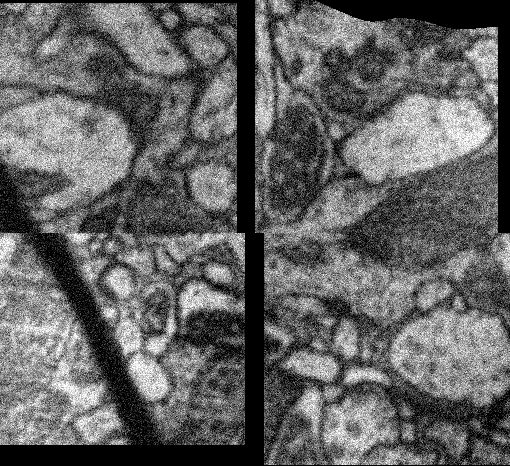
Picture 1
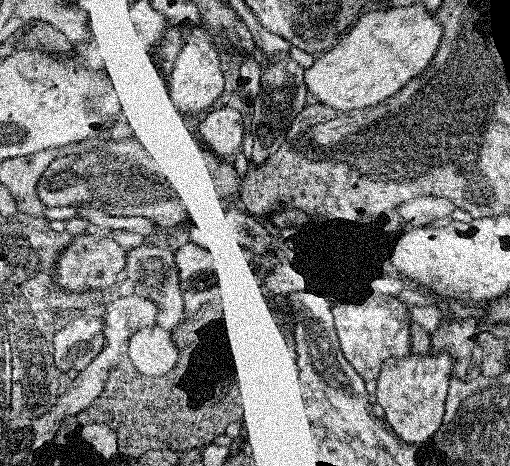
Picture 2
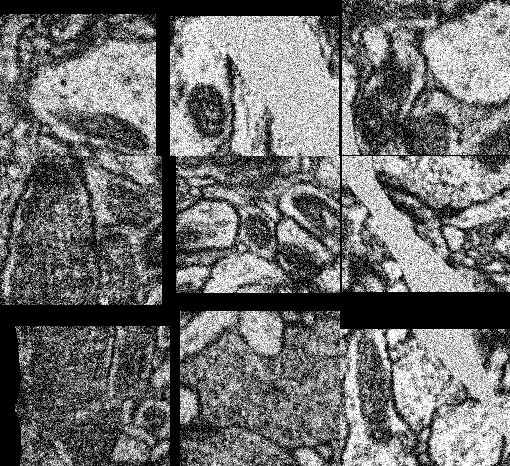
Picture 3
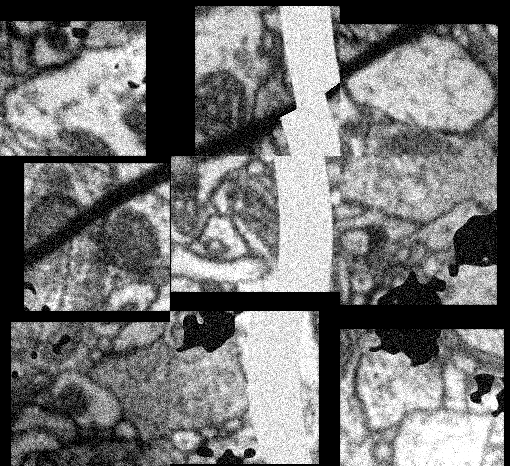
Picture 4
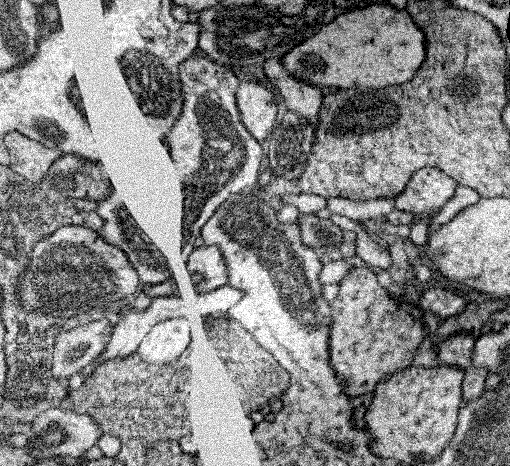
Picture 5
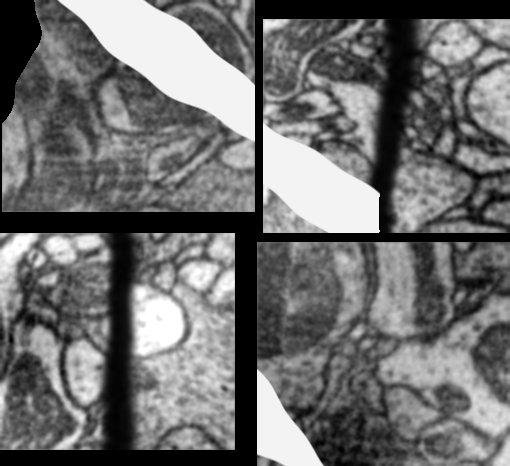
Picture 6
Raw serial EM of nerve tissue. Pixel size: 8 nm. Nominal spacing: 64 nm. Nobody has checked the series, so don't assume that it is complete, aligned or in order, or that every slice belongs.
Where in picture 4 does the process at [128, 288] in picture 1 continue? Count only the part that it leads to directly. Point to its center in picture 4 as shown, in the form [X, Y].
[146, 230]

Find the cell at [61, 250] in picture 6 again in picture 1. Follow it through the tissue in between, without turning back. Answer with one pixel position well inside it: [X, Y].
[205, 44]

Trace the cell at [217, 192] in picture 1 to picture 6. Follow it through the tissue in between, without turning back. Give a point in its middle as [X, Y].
[88, 369]

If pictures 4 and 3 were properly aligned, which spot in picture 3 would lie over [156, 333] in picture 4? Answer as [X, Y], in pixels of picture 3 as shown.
[230, 324]

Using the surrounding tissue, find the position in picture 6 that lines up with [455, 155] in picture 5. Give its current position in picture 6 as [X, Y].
[227, 423]

